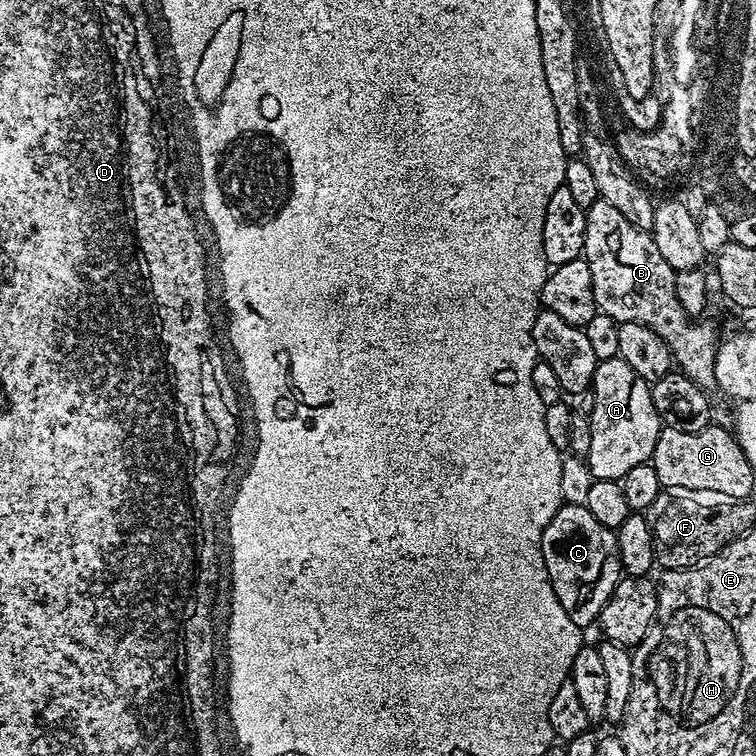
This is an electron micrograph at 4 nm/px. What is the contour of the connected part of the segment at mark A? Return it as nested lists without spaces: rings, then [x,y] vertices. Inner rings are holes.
[[[606,358],[597,363],[592,379],[594,410],[588,417],[590,450],[586,457],[593,480],[621,480],[634,466],[651,461],[662,427],[658,410],[654,410],[649,381],[634,374],[621,358]]]

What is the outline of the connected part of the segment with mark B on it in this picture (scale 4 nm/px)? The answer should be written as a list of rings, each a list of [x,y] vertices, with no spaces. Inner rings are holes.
[[[598,199],[594,202],[594,206],[590,206],[586,209],[588,217],[586,218],[586,238],[584,239],[584,250],[582,253],[582,259],[587,262],[590,266],[590,282],[592,283],[592,289],[594,290],[594,302],[596,303],[597,309],[599,311],[606,313],[610,318],[614,318],[617,324],[625,324],[626,322],[638,322],[642,326],[650,326],[650,330],[654,330],[654,334],[658,334],[658,338],[662,338],[662,342],[666,342],[666,346],[669,350],[672,351],[673,361],[678,365],[679,371],[683,372],[684,375],[689,376],[692,381],[697,384],[700,388],[705,390],[712,390],[716,388],[716,375],[714,374],[714,362],[716,361],[716,345],[718,343],[718,335],[716,336],[716,328],[712,324],[700,324],[704,322],[697,322],[693,317],[690,317],[686,314],[686,310],[682,306],[682,302],[678,302],[678,294],[676,293],[676,274],[677,269],[672,268],[670,266],[670,262],[666,262],[666,258],[662,258],[662,254],[658,254],[658,246],[654,242],[654,238],[652,237],[651,232],[644,232],[638,226],[630,226],[630,222],[626,222],[626,218],[622,218],[622,213],[619,210],[614,210],[614,206],[610,206],[610,202],[606,202],[605,200]]]

